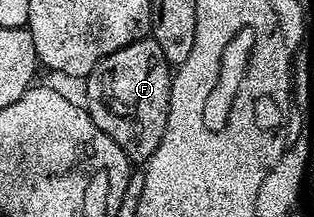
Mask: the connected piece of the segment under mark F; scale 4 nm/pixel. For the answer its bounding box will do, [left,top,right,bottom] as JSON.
[85,36,172,163]

